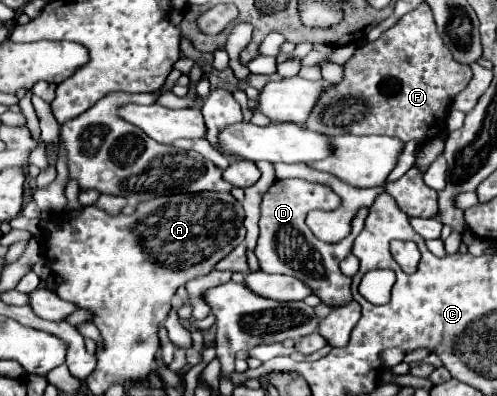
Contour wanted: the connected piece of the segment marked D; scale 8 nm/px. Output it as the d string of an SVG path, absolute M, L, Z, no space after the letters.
M278 179L262 199L260 205L260 237L256 245L256 257L260 261L260 269L266 273L284 273L298 277L304 281L328 307L344 307L352 301L350 283L338 263L350 253L356 235L364 229L364 221L368 215L366 207L360 207L352 219L352 231L340 243L324 243L314 237L314 233L304 223L310 209L334 211L342 205L340 195L336 195L330 187L320 183L310 183L304 179Z

